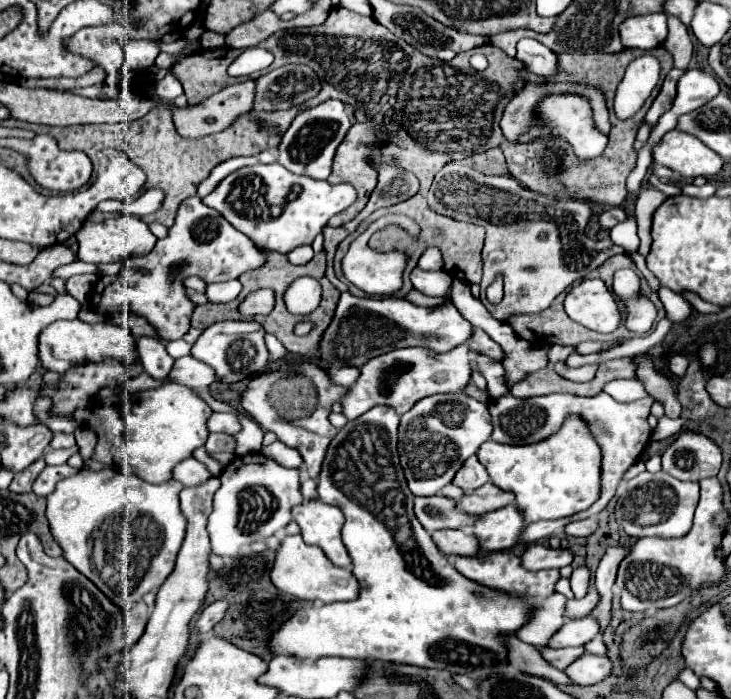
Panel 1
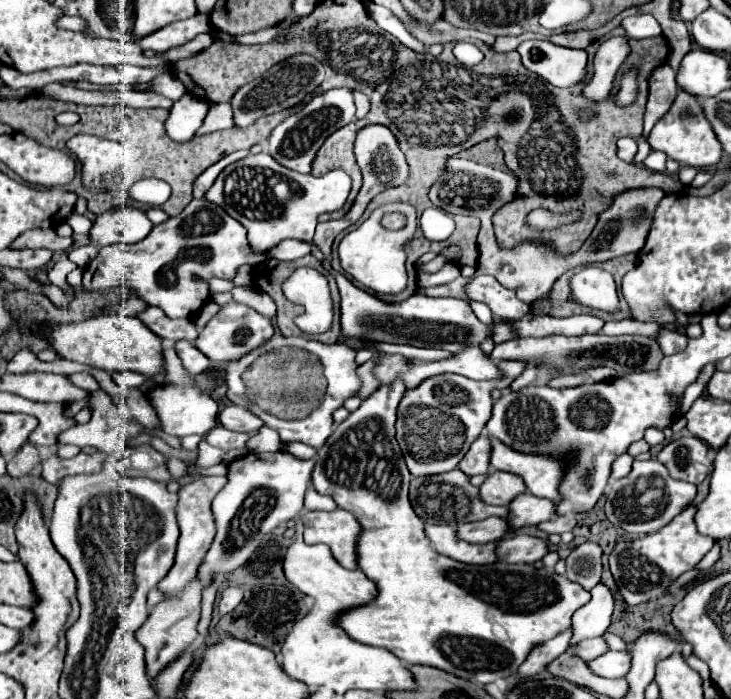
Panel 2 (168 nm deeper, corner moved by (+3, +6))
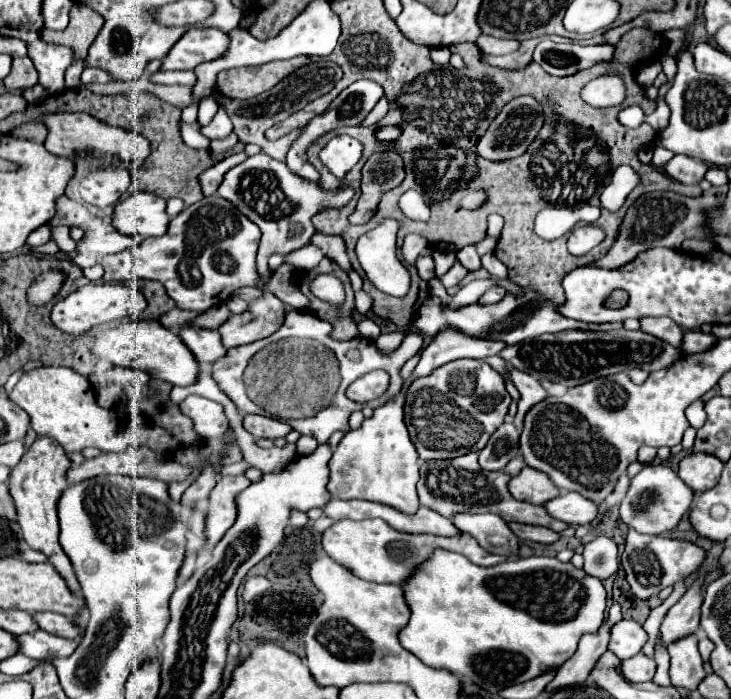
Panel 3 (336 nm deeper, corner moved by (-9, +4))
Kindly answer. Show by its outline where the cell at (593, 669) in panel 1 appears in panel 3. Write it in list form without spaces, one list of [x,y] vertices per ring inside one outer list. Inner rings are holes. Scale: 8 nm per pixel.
[[[638,653],[632,659],[622,661],[622,671],[628,681],[634,681],[634,683],[652,681],[652,677],[656,673],[656,661],[646,657],[644,653]]]

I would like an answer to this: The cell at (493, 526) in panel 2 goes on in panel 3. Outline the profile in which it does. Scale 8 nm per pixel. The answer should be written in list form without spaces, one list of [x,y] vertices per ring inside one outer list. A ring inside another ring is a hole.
[[[510,523],[512,531],[516,533],[516,537],[524,539],[524,541],[536,541],[536,543],[554,543],[558,541],[562,535],[552,531],[550,527],[538,527],[538,525],[524,525],[524,523]]]

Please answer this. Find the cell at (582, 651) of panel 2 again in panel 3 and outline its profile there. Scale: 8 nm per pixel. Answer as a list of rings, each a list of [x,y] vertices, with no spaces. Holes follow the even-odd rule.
[[[622,619],[610,629],[608,649],[614,651],[620,659],[630,659],[632,655],[642,651],[646,641],[648,641],[648,633],[644,631],[642,623],[634,619]]]

